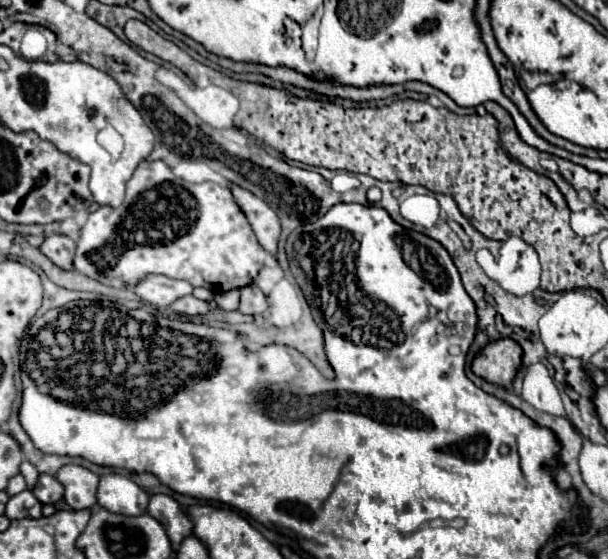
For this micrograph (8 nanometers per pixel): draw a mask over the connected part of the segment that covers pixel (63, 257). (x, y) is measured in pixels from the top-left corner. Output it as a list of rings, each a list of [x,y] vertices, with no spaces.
[[[52,234],[44,240],[40,252],[44,256],[48,256],[58,268],[62,270],[72,270],[74,268],[74,252],[76,252],[76,244],[70,236],[58,236]]]

